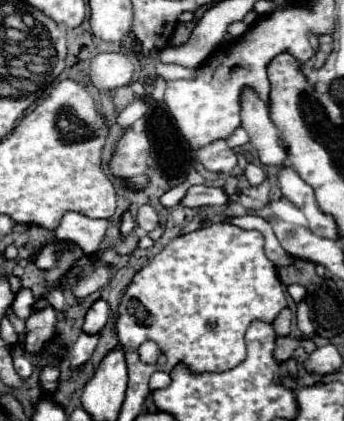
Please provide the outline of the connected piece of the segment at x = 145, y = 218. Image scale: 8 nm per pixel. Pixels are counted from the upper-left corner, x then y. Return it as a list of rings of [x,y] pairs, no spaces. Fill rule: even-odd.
[[[142,205],[142,207],[138,209],[136,221],[138,221],[138,225],[148,233],[148,231],[152,231],[152,229],[160,223],[160,219],[158,219],[158,211],[156,211],[152,205]]]

